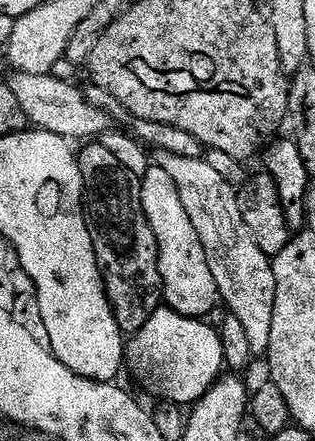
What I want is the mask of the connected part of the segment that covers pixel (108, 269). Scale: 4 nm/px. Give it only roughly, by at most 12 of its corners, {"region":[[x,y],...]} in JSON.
{"region":[[101,143],[77,154],[82,213],[123,334],[160,308],[139,178]]}

